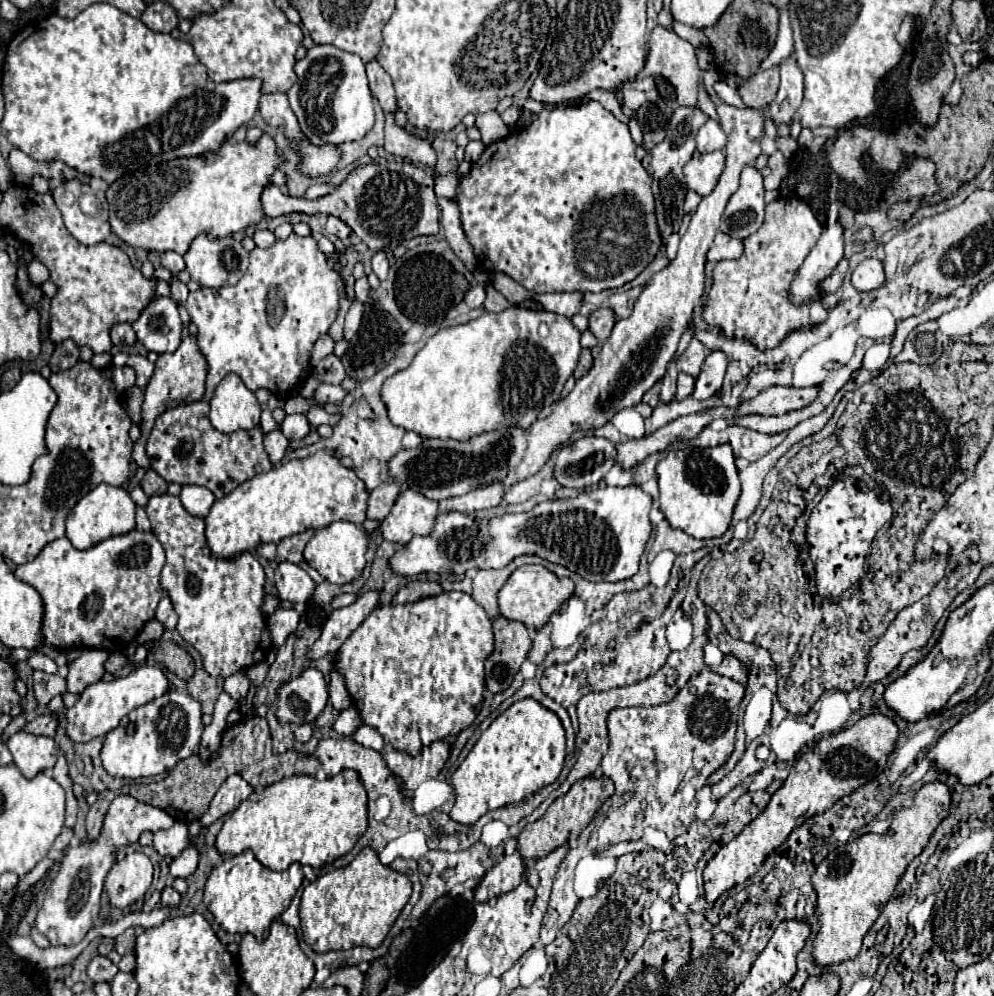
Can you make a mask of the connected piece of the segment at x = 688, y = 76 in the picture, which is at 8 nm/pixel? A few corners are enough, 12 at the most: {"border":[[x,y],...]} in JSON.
{"border":[[662,25],[652,29],[646,65],[658,73],[680,105],[696,105],[696,49]]}

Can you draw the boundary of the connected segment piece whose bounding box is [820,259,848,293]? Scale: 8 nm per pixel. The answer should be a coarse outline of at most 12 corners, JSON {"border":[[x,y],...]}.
{"border":[[842,259],[834,275],[820,283],[822,293],[832,293],[842,285],[848,259]]}

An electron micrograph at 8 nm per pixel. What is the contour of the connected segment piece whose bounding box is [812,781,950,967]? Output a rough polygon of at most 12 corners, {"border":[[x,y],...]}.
{"border":[[916,791],[884,835],[816,867],[816,965],[854,959],[908,863],[950,813]]}

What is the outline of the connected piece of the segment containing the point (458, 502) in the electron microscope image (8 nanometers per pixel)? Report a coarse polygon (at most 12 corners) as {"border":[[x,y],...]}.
{"border":[[492,483],[440,501],[440,511],[472,513],[496,507],[506,487]]}

